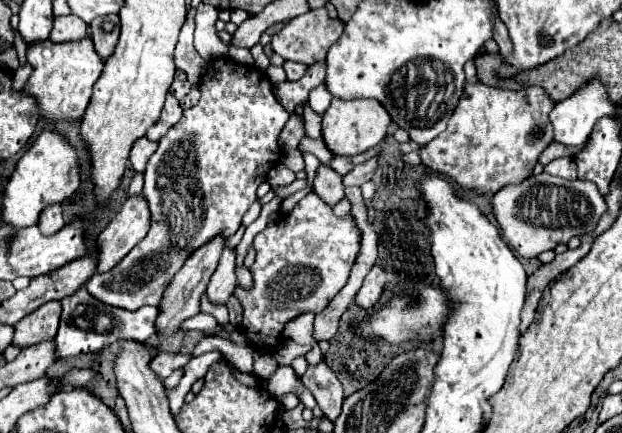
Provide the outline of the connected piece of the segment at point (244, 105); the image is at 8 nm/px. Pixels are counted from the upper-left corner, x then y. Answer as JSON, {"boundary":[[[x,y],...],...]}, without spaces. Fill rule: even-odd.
{"boundary":[[[230,57],[214,59],[206,67],[200,91],[202,101],[192,109],[184,109],[182,119],[160,139],[156,153],[146,165],[142,193],[152,211],[152,227],[148,235],[114,269],[94,273],[84,285],[94,299],[106,305],[130,311],[144,305],[158,305],[170,279],[180,271],[192,251],[208,243],[214,235],[230,237],[238,231],[244,213],[256,201],[256,189],[266,181],[266,175],[272,169],[272,161],[278,163],[282,157],[278,137],[288,123],[290,113],[276,99],[274,85],[264,71],[238,65]]]}

